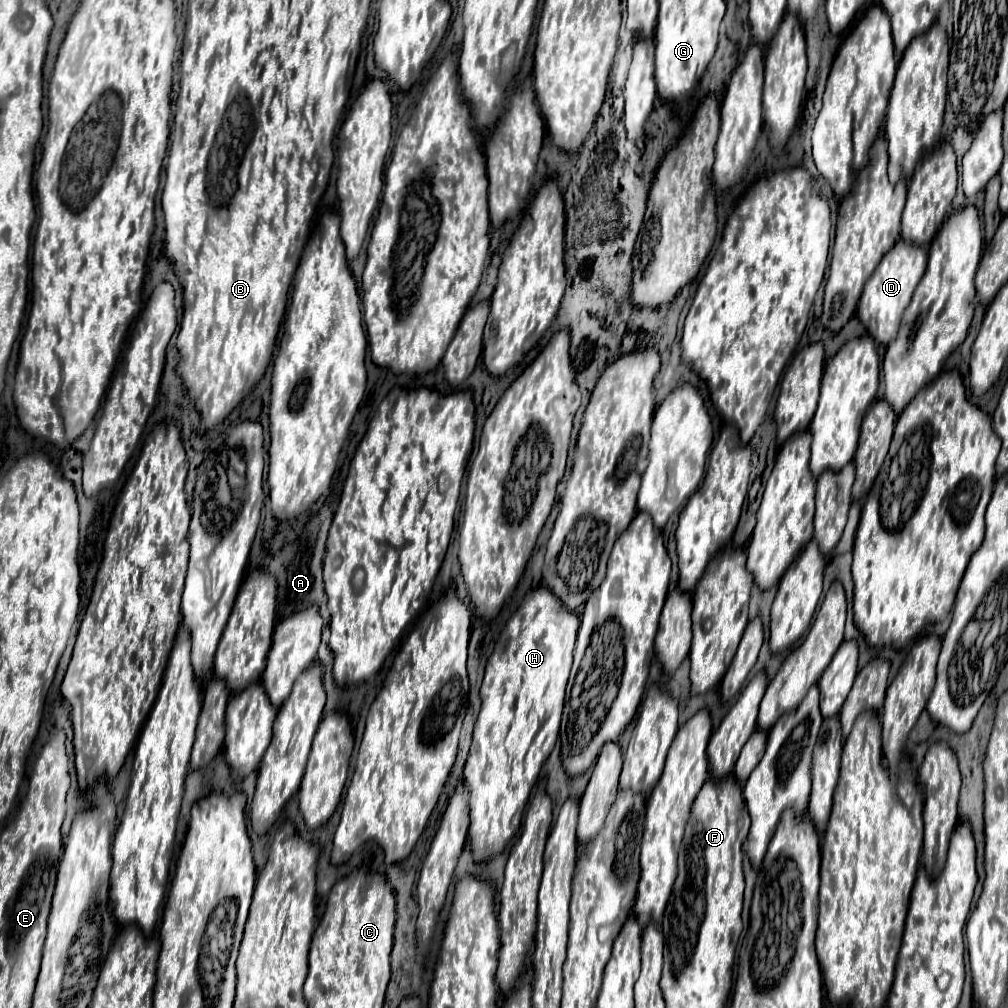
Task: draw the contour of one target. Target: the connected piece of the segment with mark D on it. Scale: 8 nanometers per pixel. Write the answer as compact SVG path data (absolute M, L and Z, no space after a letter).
M899 240L883 256L881 264L875 268L873 276L867 280L863 288L863 296L859 300L857 316L877 342L889 344L897 336L897 326L901 326L901 314L905 312L905 306L909 306L913 298L913 290L917 288L917 282L923 278L925 266L927 266L927 250L923 250L917 244L907 244Z

